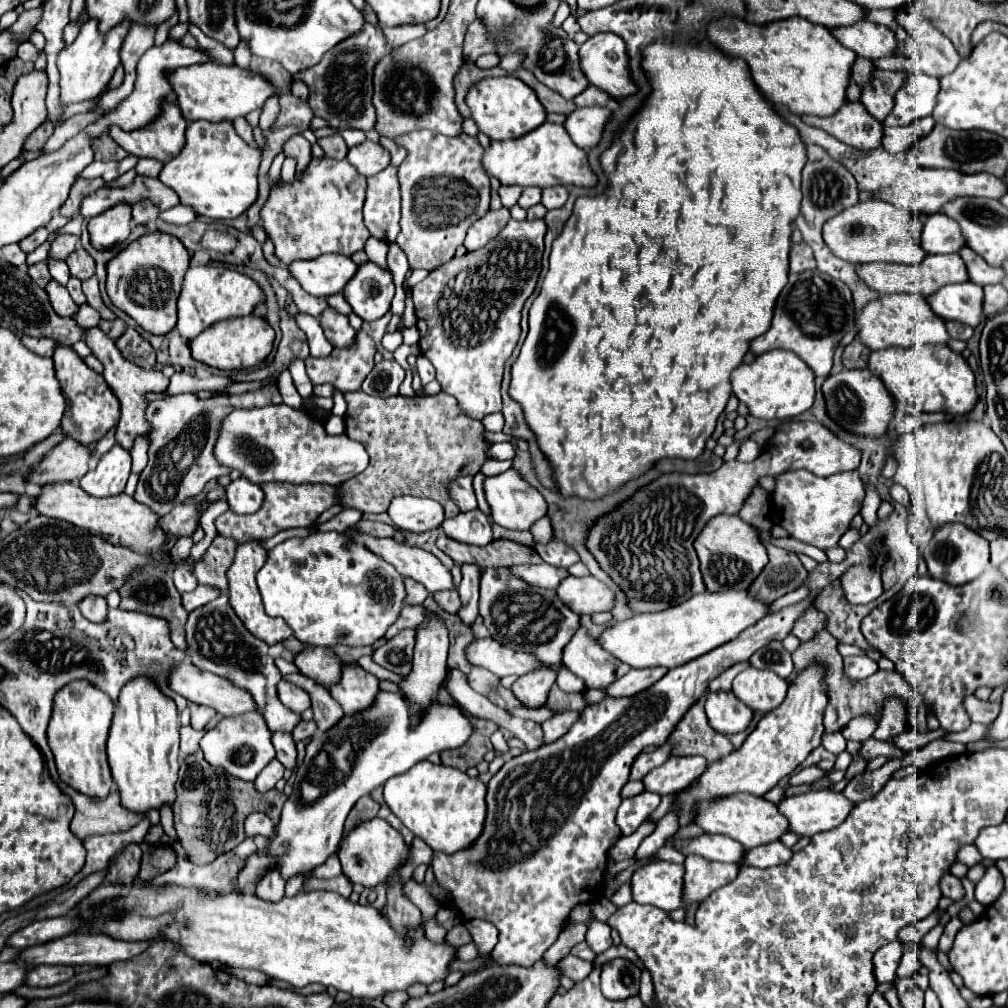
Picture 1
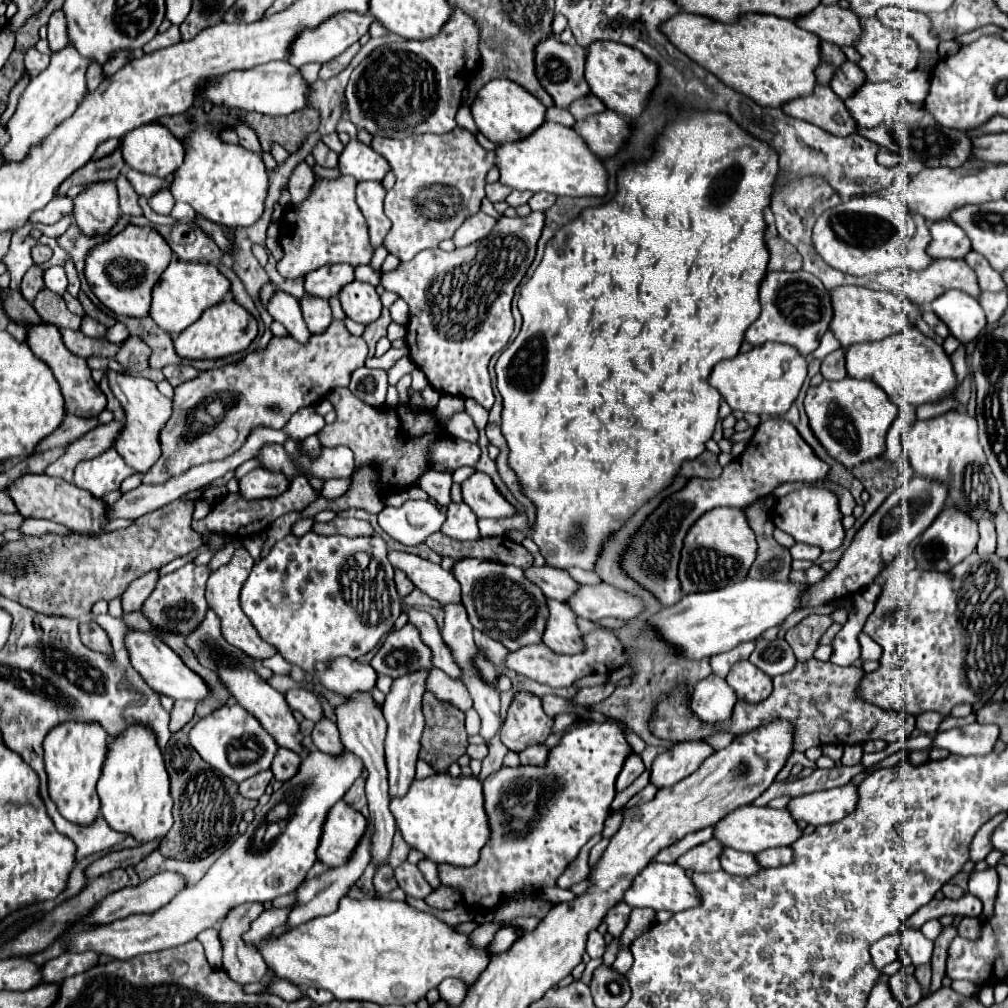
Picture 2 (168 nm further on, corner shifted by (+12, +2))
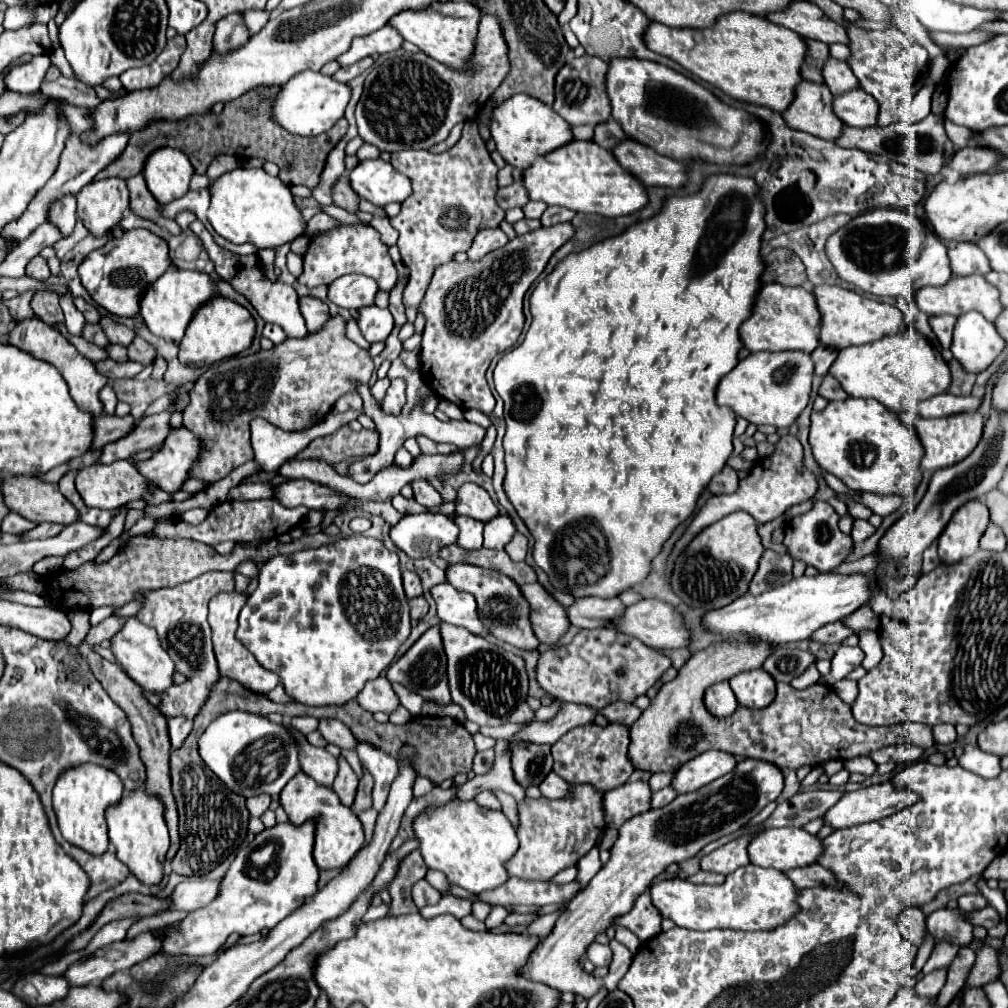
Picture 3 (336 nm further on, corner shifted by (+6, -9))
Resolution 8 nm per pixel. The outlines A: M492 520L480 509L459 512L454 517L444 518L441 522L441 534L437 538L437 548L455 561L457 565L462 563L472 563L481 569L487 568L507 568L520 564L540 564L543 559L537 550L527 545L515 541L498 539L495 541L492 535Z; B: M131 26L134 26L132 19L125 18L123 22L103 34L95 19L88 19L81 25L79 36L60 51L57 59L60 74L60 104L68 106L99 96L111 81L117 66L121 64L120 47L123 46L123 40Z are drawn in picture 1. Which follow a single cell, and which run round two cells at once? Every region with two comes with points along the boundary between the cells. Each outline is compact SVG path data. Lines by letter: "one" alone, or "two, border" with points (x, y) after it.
A: two, border (442, 532), (460, 542), (468, 544), (483, 545), (494, 540)
B: one

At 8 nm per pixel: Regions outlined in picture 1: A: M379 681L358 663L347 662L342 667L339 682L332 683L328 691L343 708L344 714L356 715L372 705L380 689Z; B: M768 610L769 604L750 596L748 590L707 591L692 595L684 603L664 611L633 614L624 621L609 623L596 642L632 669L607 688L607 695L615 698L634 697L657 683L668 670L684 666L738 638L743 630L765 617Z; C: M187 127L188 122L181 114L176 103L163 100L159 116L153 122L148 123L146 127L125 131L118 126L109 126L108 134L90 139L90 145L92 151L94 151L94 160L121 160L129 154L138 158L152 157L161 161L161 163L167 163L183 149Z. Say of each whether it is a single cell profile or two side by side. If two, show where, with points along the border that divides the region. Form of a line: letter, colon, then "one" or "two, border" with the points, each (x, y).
A: one
B: two, border (632, 668), (659, 665), (665, 666), (668, 669)
C: two, border (107, 134), (118, 143), (128, 153)

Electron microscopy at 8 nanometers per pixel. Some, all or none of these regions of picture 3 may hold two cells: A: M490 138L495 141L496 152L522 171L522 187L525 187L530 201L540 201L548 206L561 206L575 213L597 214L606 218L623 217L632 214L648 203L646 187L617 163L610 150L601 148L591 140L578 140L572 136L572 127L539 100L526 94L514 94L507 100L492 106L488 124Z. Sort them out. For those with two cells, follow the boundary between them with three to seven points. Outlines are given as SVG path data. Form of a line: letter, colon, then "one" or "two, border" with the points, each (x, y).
A: two, border (574, 139), (570, 139), (560, 146), (539, 155), (522, 171)

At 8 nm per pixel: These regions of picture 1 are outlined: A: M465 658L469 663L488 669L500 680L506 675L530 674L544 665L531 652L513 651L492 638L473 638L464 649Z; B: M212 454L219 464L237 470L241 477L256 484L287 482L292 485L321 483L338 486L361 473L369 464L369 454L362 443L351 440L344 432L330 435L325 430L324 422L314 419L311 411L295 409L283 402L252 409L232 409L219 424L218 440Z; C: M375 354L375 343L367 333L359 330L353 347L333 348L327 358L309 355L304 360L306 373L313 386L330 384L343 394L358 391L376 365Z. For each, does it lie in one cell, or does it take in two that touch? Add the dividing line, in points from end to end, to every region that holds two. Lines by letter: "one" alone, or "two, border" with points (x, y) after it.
A: one
B: one
C: one

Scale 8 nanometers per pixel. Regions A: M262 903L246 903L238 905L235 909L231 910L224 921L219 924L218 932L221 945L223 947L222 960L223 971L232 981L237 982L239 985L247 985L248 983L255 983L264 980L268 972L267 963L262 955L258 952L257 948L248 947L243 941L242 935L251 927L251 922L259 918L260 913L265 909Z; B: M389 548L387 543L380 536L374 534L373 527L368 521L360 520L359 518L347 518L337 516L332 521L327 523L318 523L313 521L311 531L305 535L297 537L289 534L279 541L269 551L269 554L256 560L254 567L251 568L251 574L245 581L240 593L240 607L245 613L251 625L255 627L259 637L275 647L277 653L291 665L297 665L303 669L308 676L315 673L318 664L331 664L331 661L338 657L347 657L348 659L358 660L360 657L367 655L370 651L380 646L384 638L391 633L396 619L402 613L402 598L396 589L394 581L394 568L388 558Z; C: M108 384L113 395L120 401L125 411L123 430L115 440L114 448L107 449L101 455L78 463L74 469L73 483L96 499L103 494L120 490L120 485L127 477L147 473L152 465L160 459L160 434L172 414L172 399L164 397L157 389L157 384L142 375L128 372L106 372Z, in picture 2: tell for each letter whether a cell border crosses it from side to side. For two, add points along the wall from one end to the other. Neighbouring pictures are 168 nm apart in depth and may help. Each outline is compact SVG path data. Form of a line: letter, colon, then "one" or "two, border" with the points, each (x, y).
A: one
B: two, border (311, 531), (326, 535), (345, 534), (355, 536), (373, 534)
C: two, border (114, 447), (120, 456), (138, 473)

